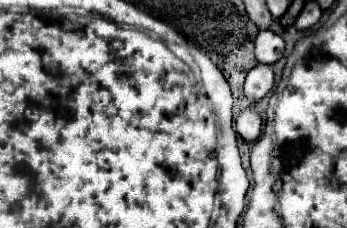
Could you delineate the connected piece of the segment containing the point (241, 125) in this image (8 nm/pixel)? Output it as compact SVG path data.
M247 107L245 111L241 111L235 123L235 131L245 143L255 143L257 137L261 135L261 117L257 109Z

